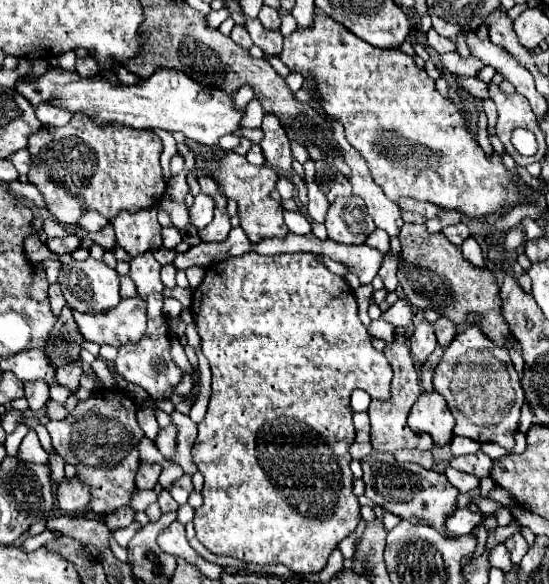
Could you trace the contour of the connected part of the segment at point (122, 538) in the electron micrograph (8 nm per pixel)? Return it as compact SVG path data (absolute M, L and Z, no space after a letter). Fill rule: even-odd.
M132 522L128 528L122 528L122 530L114 530L112 532L112 536L114 536L114 540L120 544L120 546L128 546L128 542L132 540L132 536L134 536L134 532L138 532L138 526L140 524L136 524L136 522Z

